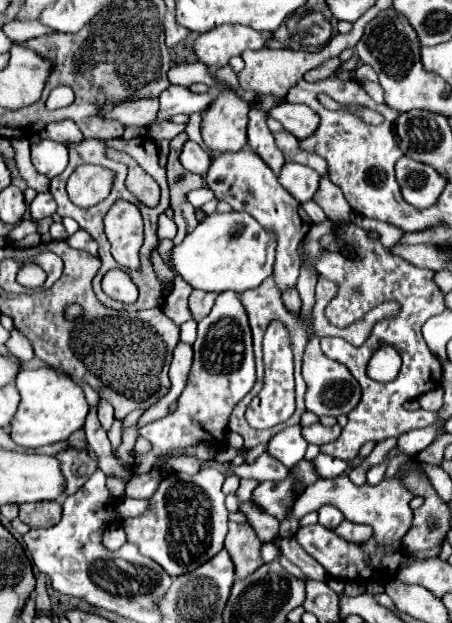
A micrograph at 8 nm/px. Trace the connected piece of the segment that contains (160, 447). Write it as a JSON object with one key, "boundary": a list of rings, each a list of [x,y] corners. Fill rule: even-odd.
{"boundary":[[[236,292],[218,294],[212,312],[198,322],[198,338],[192,348],[194,364],[188,376],[188,384],[178,398],[176,410],[170,416],[140,428],[140,436],[152,442],[152,450],[148,454],[136,456],[136,474],[150,472],[158,456],[166,454],[172,448],[188,448],[196,442],[210,442],[214,446],[222,446],[224,430],[228,426],[228,416],[232,408],[252,390],[256,382],[252,332],[248,326],[246,310]],[[198,434],[210,434],[212,438],[202,438]]]}

